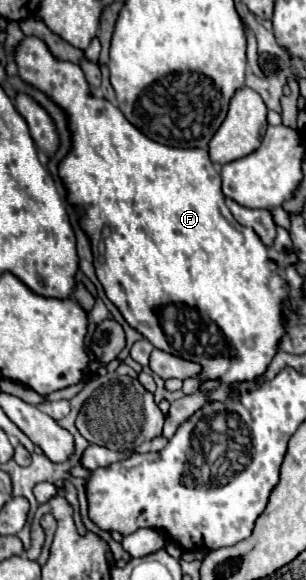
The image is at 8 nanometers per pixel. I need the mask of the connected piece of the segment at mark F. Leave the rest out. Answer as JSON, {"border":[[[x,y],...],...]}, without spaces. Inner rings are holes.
{"border":[[[26,36],[16,46],[16,64],[18,64],[18,74],[24,82],[44,90],[70,116],[70,130],[72,130],[72,142],[74,144],[72,144],[70,154],[60,162],[60,178],[64,180],[64,184],[68,188],[68,202],[80,206],[82,212],[84,212],[80,224],[82,224],[82,230],[86,232],[86,236],[90,240],[92,254],[94,254],[96,276],[102,282],[102,286],[106,290],[106,296],[118,306],[118,310],[124,314],[128,324],[132,328],[136,328],[144,338],[148,338],[158,350],[164,350],[168,354],[174,354],[174,356],[180,356],[184,360],[200,364],[200,368],[202,368],[200,376],[184,380],[184,388],[182,388],[184,394],[196,394],[204,380],[222,380],[222,384],[226,384],[226,386],[260,380],[262,374],[266,372],[268,364],[272,362],[274,354],[278,352],[282,336],[286,334],[286,310],[288,310],[288,302],[290,302],[288,282],[284,280],[284,276],[280,272],[280,266],[270,258],[270,254],[268,254],[270,248],[260,240],[260,236],[256,236],[256,232],[252,228],[246,228],[246,226],[242,226],[234,220],[232,212],[228,210],[228,206],[224,202],[224,194],[222,194],[222,188],[220,188],[220,174],[210,164],[208,152],[202,150],[202,148],[170,148],[170,146],[162,146],[162,144],[152,142],[150,138],[146,138],[140,130],[136,130],[124,118],[124,114],[114,104],[110,104],[104,98],[92,96],[90,86],[84,78],[84,72],[82,72],[80,64],[56,60],[50,54],[48,46],[36,36]]]}

